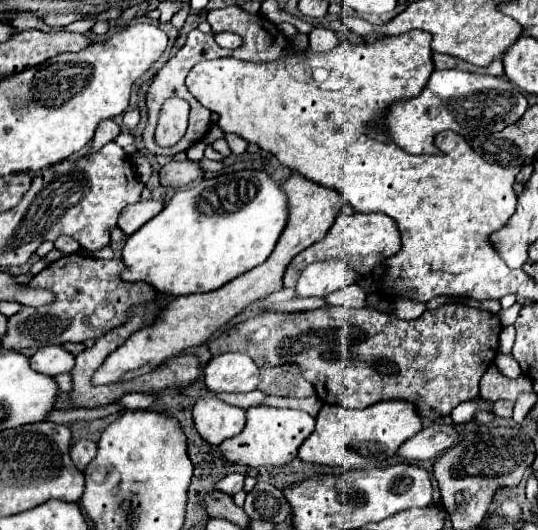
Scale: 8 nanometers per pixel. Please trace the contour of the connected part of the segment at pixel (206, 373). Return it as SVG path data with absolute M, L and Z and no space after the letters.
M223 353L203 367L203 381L211 391L245 393L259 385L259 367L245 353Z

